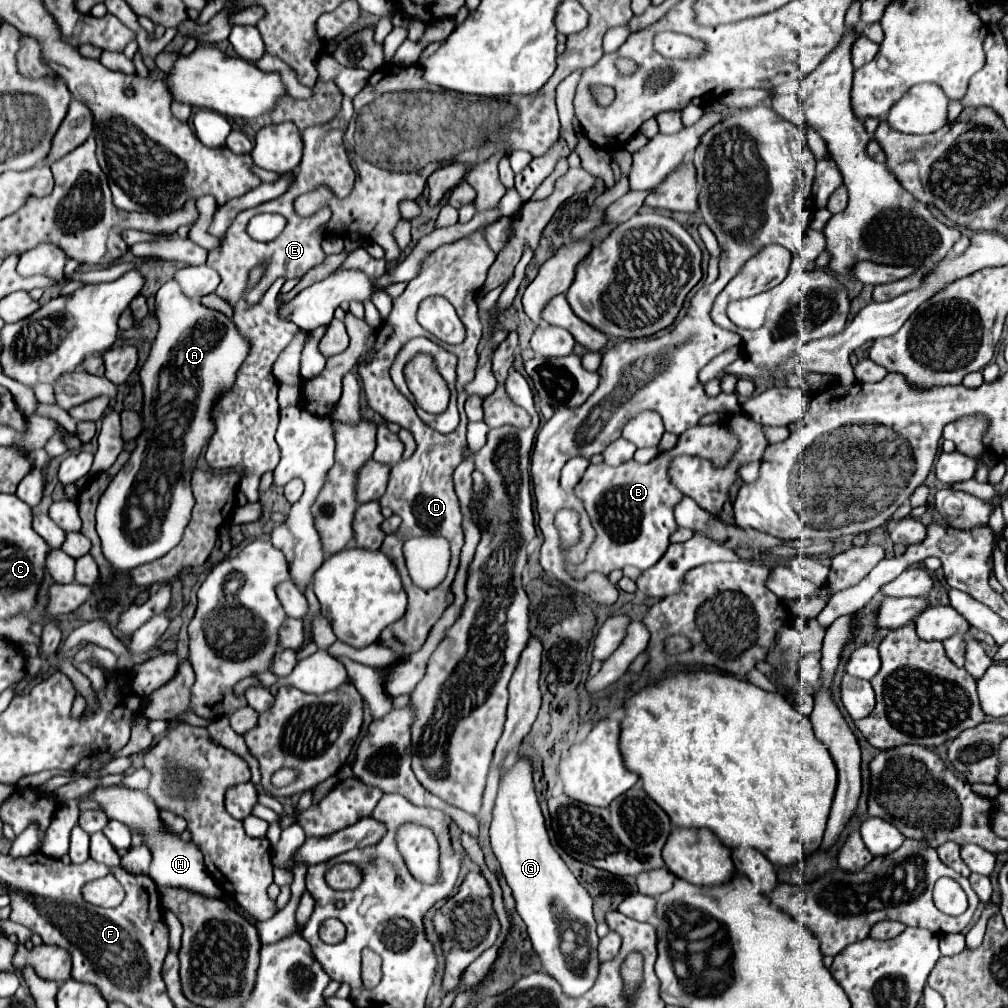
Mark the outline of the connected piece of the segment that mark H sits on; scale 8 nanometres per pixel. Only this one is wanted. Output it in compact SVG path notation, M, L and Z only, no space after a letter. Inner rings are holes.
M107 786L107 788L95 788L89 794L89 798L95 800L109 818L123 822L125 826L131 828L131 832L135 832L143 838L143 844L151 850L151 856L153 856L149 876L155 880L157 886L185 888L185 890L191 890L191 892L201 894L205 898L221 898L223 896L223 890L207 874L201 850L193 842L183 842L179 834L173 834L165 828L165 824L159 818L159 808L155 806L153 798L147 792L131 790L125 786Z

